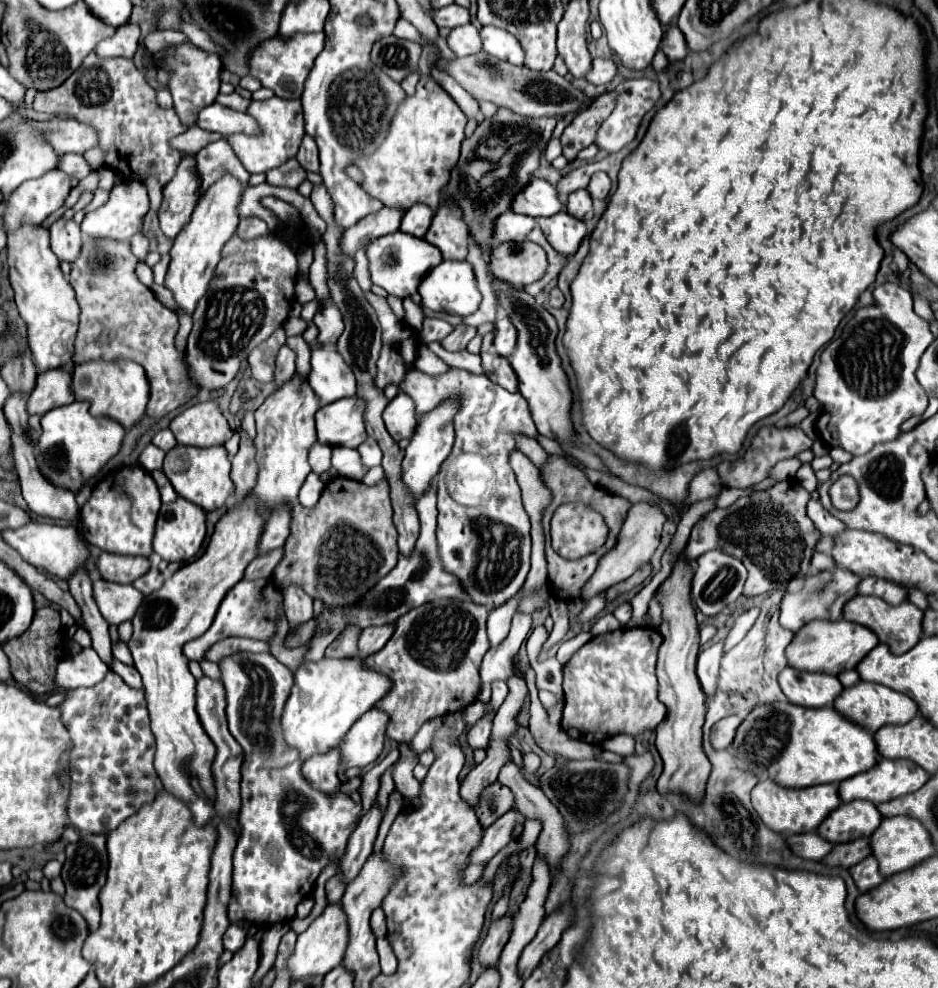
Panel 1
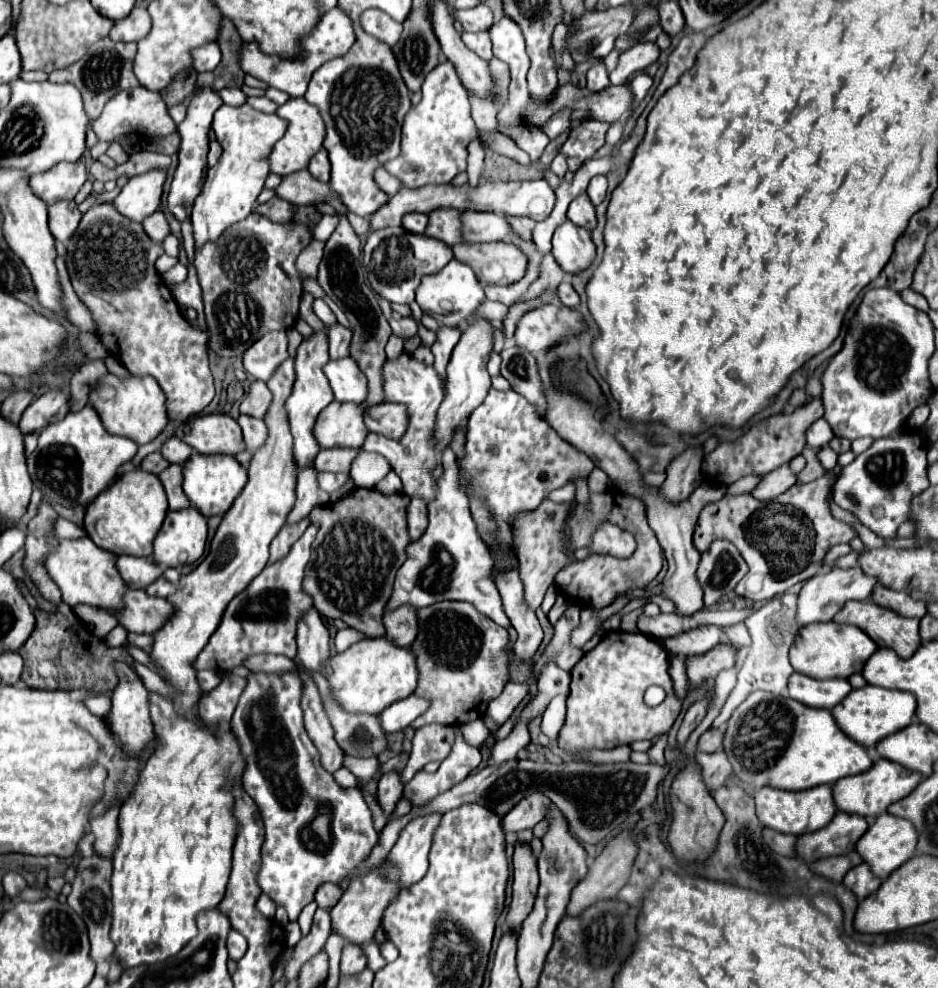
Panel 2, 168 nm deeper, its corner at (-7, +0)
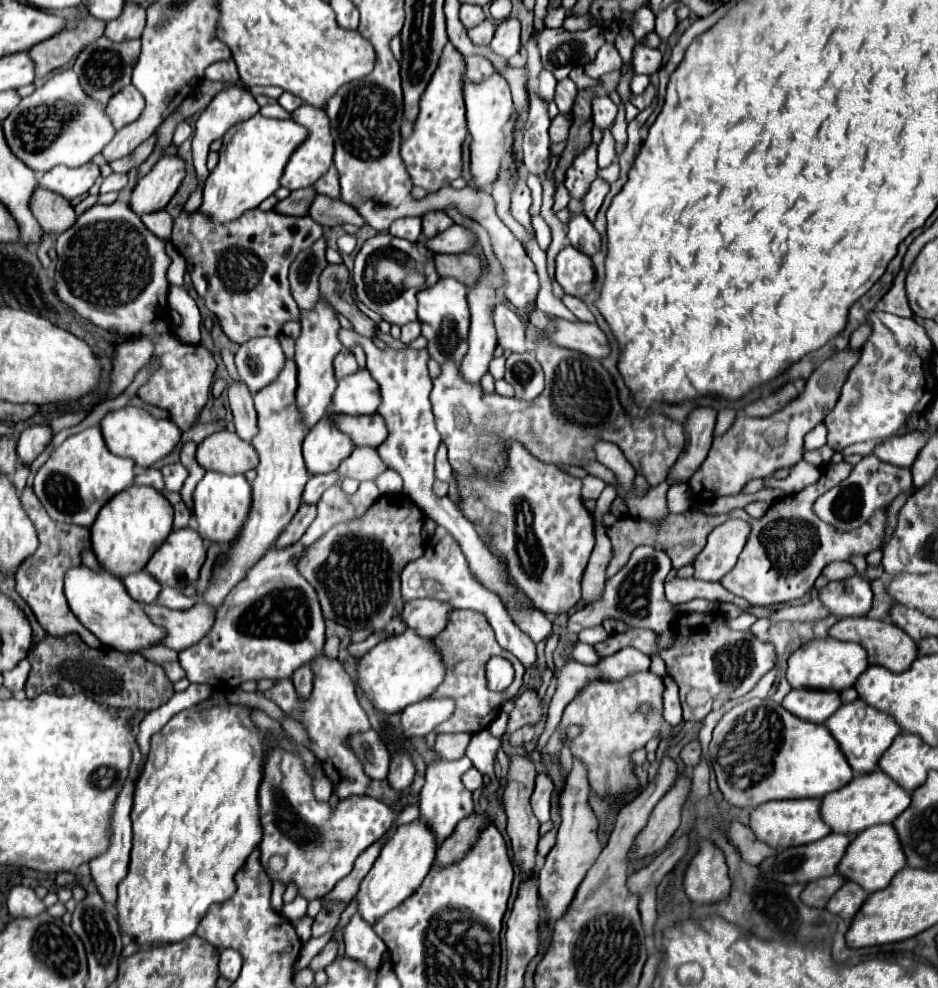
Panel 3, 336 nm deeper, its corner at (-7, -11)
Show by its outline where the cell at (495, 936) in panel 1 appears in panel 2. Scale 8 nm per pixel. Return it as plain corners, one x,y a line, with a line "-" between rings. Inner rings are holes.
516,845
514,851
514,881
512,881
512,901
510,911
506,915
504,929
518,933
524,919
530,915
536,893
538,893
538,871
536,871
536,857
532,855
528,845

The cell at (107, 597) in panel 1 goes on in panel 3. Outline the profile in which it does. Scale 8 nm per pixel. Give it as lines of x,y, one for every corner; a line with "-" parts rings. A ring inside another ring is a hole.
198,602
188,610
170,610
158,604
148,604
144,606
144,612
154,624
168,630
164,644
176,652
198,644
210,632
216,620
214,606
208,606
206,602

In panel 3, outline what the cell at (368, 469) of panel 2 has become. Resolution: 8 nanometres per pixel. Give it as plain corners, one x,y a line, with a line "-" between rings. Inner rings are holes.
388,470
386,474
378,476
376,486
382,494
396,494
396,492
402,492
402,478
398,476
398,472

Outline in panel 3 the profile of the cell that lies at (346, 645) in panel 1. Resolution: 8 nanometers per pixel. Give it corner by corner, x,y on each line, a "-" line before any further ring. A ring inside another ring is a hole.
388,494
388,500
386,496
380,496
360,520
334,526
328,534
308,546
304,556
298,560
298,572
314,586
314,590
318,590
324,618
330,618
352,632
370,628
382,630
388,636
402,634
406,624
402,620
404,602
400,594
400,572
408,562
424,554
422,526
424,514
414,502
410,502
408,494

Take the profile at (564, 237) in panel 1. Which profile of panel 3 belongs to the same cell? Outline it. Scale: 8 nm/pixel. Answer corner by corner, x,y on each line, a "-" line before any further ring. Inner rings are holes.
566,246
558,252
554,276
558,284
564,288
564,292
570,296
584,298
594,286
592,260
580,250
574,250
572,246

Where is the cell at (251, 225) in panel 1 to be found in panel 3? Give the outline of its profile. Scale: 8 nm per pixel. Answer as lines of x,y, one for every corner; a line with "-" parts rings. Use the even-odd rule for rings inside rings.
314,186
302,188
302,190
294,190
288,198
280,200
274,210
282,212
282,214
290,214
290,216
306,216
314,198
316,198

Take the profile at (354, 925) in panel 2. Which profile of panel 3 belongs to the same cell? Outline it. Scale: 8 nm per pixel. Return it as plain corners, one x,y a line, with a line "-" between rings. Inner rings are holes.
416,818
410,824
400,826
394,838
388,844
384,844
380,856
376,858
372,870
362,880
358,890
358,912
366,922
374,924
382,914
386,914
386,910
392,910
410,894
414,894
414,890
422,884
422,880
432,868
436,846
438,846
434,838
436,836
430,830
430,826
422,818

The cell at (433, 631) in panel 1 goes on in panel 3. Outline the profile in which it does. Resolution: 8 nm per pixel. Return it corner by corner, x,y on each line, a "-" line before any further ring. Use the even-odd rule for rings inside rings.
454,610
450,614
448,626
442,634
436,636
436,646
442,652
442,658
448,666
446,670
446,678
444,682
438,686
438,690
432,694
432,698
454,698
456,702
456,712
454,716
444,722
442,726
436,728
436,734
442,732
468,732
468,734
476,734
482,732
490,726
490,722
500,714
502,704
508,698
514,698
522,686
522,676
524,676
524,666
506,650
502,650
494,638
494,630
492,626
486,622
486,616
482,616
480,612
474,610
-
492,656
502,656
506,660
510,660
512,668
514,668
514,682
502,690
502,692
492,692
488,688
486,682
486,662

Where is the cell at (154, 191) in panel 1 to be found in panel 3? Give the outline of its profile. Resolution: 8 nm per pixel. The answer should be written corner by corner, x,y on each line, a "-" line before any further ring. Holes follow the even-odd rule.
110,174
108,178
104,178
100,192
118,192
128,184
128,174

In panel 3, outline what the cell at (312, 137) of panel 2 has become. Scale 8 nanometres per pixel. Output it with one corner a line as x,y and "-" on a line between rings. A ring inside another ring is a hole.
302,104
298,110
292,112
292,120
302,124
304,128
308,128
310,136
290,156
290,160
286,164
286,170
284,170
282,178
280,178
280,184
284,188
288,188
288,190
298,190
298,188
312,186
320,176
324,176
328,172
328,168
334,162
334,142
332,142
332,134
330,134
330,120
328,120
328,116
326,116
326,112
322,108

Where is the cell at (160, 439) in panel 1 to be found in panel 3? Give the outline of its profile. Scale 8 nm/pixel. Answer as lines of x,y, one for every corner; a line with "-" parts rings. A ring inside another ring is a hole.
180,462
164,466
162,474
164,474
164,484
166,484
164,490
168,490
168,492
180,492
184,480
188,478
188,470

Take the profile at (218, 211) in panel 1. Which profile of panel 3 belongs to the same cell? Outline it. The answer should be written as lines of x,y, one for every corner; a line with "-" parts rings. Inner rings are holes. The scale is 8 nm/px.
256,114
230,128
224,136
220,160
206,178
204,202
200,210
204,214
210,214
216,222
230,222
246,210
256,208
262,200
266,200
280,188
280,176
288,158
306,138
308,130
296,124
292,118
276,120
262,114

